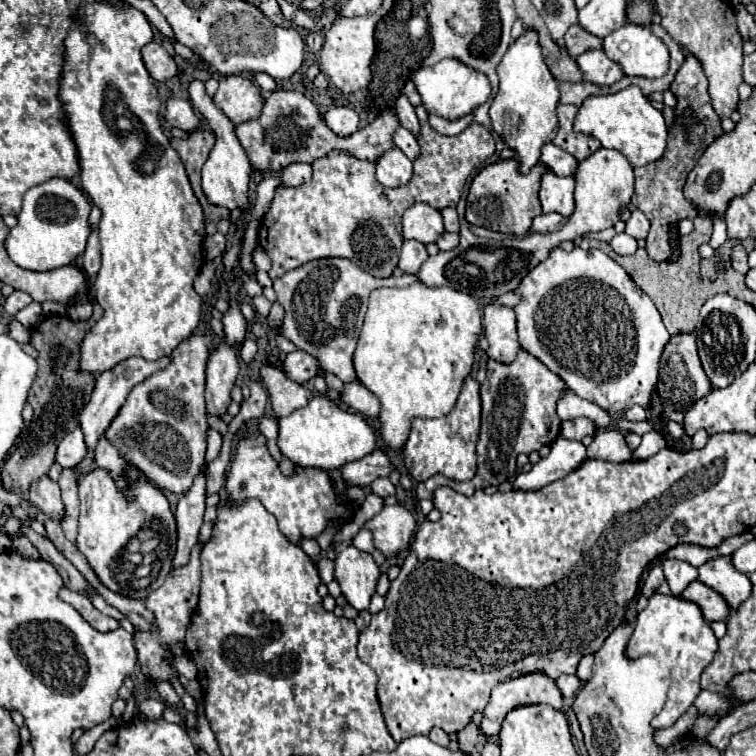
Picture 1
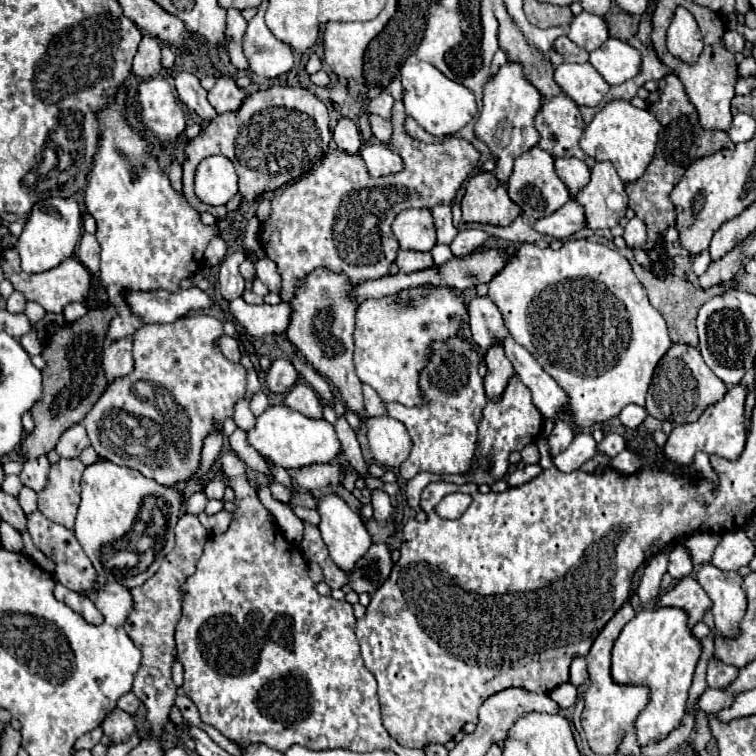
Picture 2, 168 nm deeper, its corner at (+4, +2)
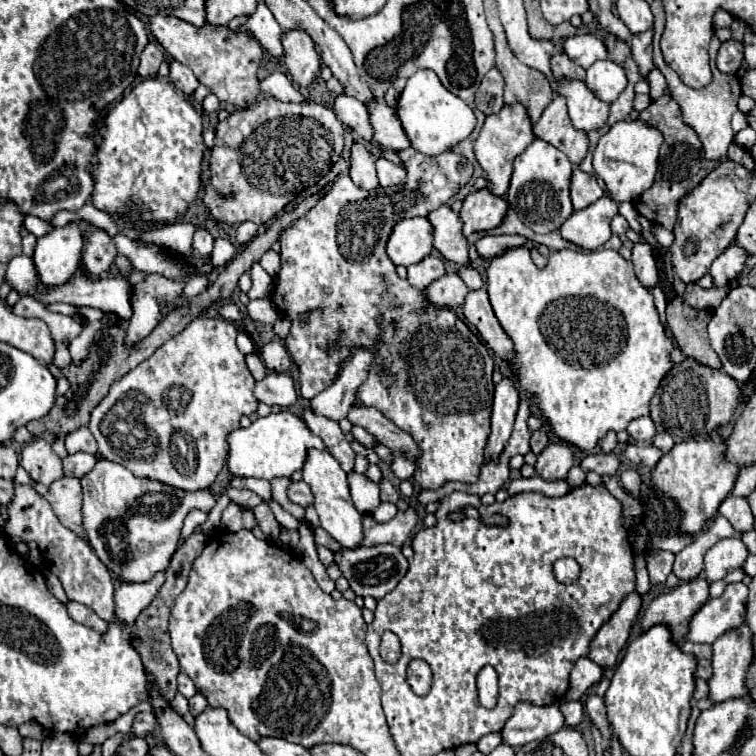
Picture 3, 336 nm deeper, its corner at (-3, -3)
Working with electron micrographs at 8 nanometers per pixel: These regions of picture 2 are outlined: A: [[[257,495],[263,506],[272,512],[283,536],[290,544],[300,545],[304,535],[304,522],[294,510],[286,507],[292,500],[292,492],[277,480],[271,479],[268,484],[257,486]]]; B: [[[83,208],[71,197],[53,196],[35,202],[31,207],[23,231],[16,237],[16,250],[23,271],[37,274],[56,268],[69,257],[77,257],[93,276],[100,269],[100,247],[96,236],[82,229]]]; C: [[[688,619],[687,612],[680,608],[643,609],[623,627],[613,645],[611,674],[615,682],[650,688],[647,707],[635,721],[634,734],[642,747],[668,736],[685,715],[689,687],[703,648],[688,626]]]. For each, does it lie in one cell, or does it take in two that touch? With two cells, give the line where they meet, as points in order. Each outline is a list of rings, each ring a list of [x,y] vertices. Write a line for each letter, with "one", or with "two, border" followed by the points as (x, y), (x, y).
A: two, border (268, 483), (268, 493), (274, 499), (284, 504)
B: two, border (84, 231), (73, 251), (74, 256)
C: one

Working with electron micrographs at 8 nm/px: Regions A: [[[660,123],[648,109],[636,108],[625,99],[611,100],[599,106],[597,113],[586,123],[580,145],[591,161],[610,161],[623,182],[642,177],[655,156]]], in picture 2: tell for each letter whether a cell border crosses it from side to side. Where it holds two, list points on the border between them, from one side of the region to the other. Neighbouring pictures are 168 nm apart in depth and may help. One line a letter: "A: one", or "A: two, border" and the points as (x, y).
A: one

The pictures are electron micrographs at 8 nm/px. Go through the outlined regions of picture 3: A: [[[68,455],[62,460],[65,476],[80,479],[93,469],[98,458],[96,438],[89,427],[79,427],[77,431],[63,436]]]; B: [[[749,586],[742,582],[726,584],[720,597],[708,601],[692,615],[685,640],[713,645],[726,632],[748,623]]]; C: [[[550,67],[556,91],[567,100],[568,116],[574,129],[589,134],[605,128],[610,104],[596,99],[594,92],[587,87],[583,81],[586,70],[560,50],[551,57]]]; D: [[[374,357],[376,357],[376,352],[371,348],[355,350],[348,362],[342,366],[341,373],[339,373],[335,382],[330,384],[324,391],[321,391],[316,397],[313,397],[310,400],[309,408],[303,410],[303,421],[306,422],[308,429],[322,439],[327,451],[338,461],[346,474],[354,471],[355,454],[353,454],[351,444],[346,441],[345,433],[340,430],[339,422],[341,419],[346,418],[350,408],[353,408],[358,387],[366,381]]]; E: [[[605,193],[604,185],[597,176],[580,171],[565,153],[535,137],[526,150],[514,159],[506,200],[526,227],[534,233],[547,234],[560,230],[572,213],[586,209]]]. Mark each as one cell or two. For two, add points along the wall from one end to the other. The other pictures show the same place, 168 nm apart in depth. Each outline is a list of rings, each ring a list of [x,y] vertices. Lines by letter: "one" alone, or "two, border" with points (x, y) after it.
A: two, border (68, 454), (80, 451), (97, 455)
B: one
C: two, border (582, 81), (561, 79), (555, 85)
D: two, border (309, 408), (321, 416), (335, 420), (338, 423)
E: two, border (575, 166), (571, 172), (569, 184), (570, 201), (575, 211)

